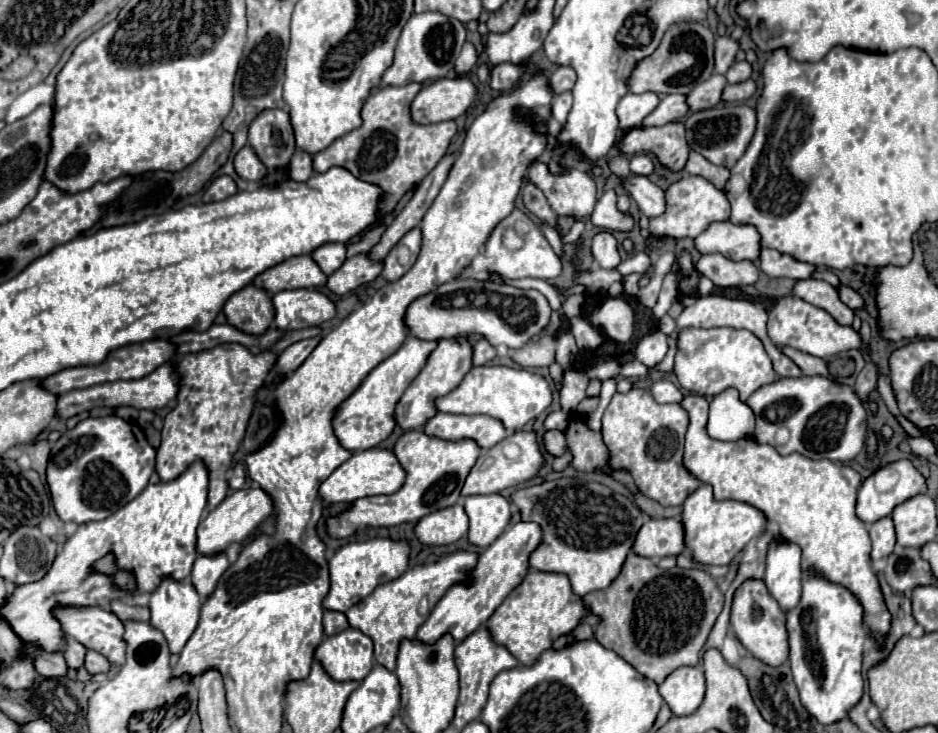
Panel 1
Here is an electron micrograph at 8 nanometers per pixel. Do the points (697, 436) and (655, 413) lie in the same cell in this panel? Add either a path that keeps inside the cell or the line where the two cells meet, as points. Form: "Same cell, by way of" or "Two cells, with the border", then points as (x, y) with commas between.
Two cells, with the border (679, 404), (688, 415), (688, 427), (684, 440), (682, 462), (685, 469), (695, 479), (698, 479), (700, 484)

